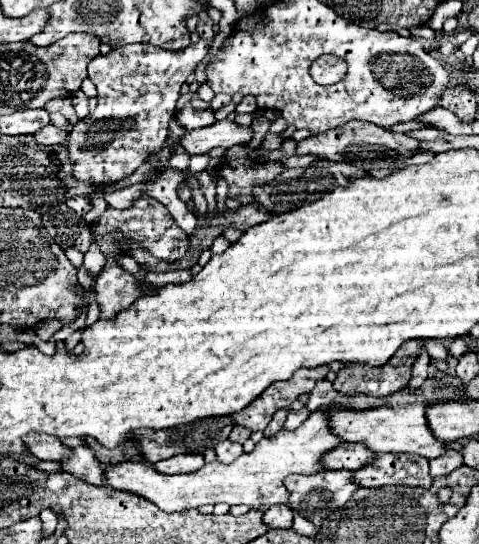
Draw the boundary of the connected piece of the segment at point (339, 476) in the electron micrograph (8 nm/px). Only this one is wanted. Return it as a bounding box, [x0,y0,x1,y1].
[286,470,356,528]

